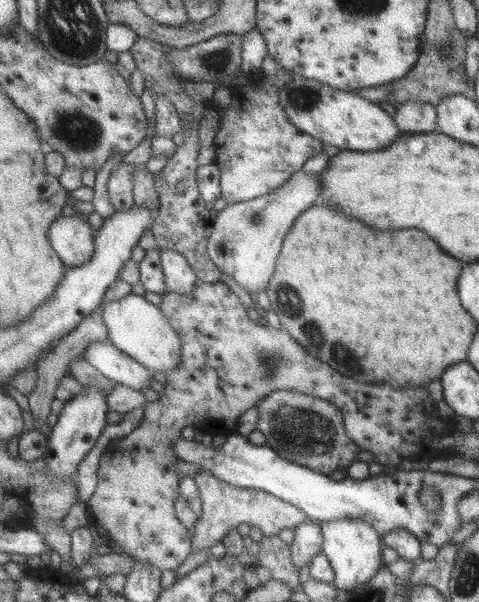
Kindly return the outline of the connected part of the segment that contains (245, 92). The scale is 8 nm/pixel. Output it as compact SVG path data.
M277 71L271 76L262 76L264 75L260 72L260 76L256 78L255 87L252 84L240 89L231 89L232 101L229 107L222 108L220 129L213 141L216 152L219 153L216 165L222 173L220 175L221 193L228 204L249 201L279 189L293 173L303 168L308 159L321 154L325 147L321 139L299 131L288 119L285 109L279 103L278 92L285 83L293 79L294 75L287 71Z

